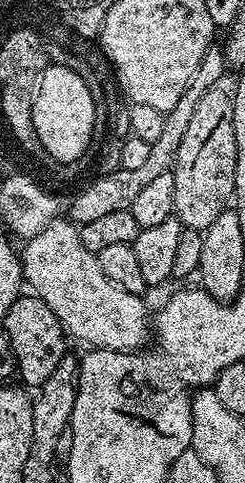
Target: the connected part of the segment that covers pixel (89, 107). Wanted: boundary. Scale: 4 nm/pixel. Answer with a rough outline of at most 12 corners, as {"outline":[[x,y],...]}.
{"outline":[[50,65],[39,76],[31,123],[57,161],[92,145],[88,78]]}

